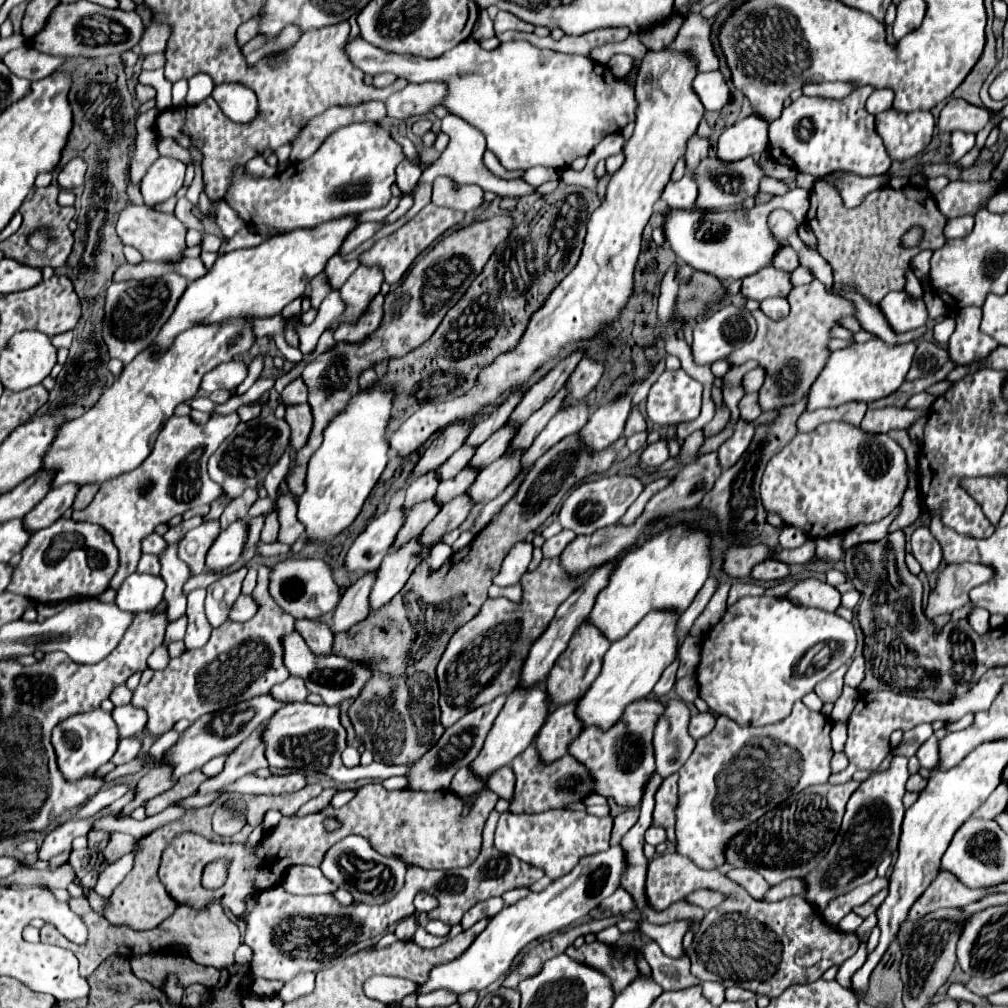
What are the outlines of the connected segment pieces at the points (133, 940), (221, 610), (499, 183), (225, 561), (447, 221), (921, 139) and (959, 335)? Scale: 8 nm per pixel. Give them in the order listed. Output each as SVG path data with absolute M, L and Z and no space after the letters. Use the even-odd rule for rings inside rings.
M211 902L207 908L195 910L189 904L177 904L175 912L171 918L163 920L153 930L143 930L143 932L133 932L131 928L125 926L115 926L109 924L101 914L97 914L93 908L73 908L73 910L83 910L83 920L87 924L88 936L84 945L75 945L75 956L79 960L79 972L84 978L88 978L91 972L95 970L109 956L121 954L121 956L133 956L133 954L147 954L147 952L159 952L169 948L171 944L179 942L189 948L189 956L205 966L213 968L223 968L235 962L235 950L241 946L241 934L235 922L231 922L225 916L225 910L219 902Z
M241 568L225 578L213 582L207 588L207 598L205 598L205 614L207 620L213 628L217 628L219 624L223 624L229 616L229 610L233 606L233 602L239 598L241 594L241 582L247 574L247 568Z
M441 106L441 118L439 119L441 120L441 130L449 136L449 144L447 144L445 152L427 170L423 170L423 174L421 174L423 182L433 182L439 176L447 176L447 178L451 178L453 182L457 182L461 186L463 184L477 184L483 190L495 192L497 196L527 196L527 194L535 192L535 188L531 188L523 180L503 180L503 178L493 176L487 170L487 166L483 164L483 154L487 150L485 148L485 138L483 138L483 134L477 128L473 128L465 120L449 114L443 106Z
M247 518L237 520L235 524L231 524L227 530L219 534L219 538L213 542L213 546L207 552L207 562L205 562L207 570L221 572L229 564L237 562L247 542L247 522L249 522Z
M427 204L419 216L415 220L411 220L409 224L401 226L397 232L389 234L387 238L379 240L371 250L367 250L365 254L361 254L361 264L367 264L367 266L379 266L385 274L385 282L387 284L395 284L403 278L403 274L407 272L407 268L413 264L413 260L425 250L429 248L445 230L449 230L451 226L463 222L463 212L455 212L455 210L449 210L449 208L439 208L435 204Z
M889 108L889 110L875 116L875 128L883 138L885 148L893 160L907 160L907 158L915 158L915 156L923 154L923 150L931 142L933 126L935 126L935 120L933 120L931 112L909 112L909 114L905 114L905 112Z
M977 306L959 308L951 316L955 318L957 328L947 344L949 360L955 366L969 366L973 362L983 362L991 354L991 350L997 348L997 342L979 330L981 308Z

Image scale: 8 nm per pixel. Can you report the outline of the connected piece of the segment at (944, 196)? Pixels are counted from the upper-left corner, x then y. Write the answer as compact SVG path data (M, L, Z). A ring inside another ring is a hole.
M955 182L947 184L943 192L935 196L935 202L939 210L947 218L955 216L965 216L965 214L975 214L979 208L985 206L987 198L995 194L999 188L997 182Z

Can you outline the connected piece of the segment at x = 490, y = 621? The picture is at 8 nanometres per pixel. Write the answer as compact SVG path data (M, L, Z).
M545 558L539 568L525 572L525 576L519 580L523 588L523 598L519 604L505 598L489 598L481 612L451 636L437 666L441 724L445 728L453 726L479 704L487 704L499 694L513 692L515 684L519 684L519 668L523 666L531 644L545 632L547 624L555 616L555 610L593 572L595 568L581 578L569 578L559 566L559 558Z

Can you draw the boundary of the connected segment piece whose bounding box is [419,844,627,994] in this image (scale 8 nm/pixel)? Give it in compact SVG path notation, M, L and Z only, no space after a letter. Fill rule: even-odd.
M621 844L611 846L607 852L597 852L591 856L583 856L579 864L575 864L573 872L553 880L543 892L531 892L527 898L519 900L513 906L505 906L497 916L493 916L487 928L475 938L475 942L451 964L443 964L431 970L429 980L419 988L419 992L433 992L439 988L451 990L455 994L463 994L467 990L483 990L499 976L503 976L513 958L527 946L529 942L547 936L551 932L563 930L571 926L575 920L585 918L593 908L597 908L607 896L611 896L627 870L625 854Z

